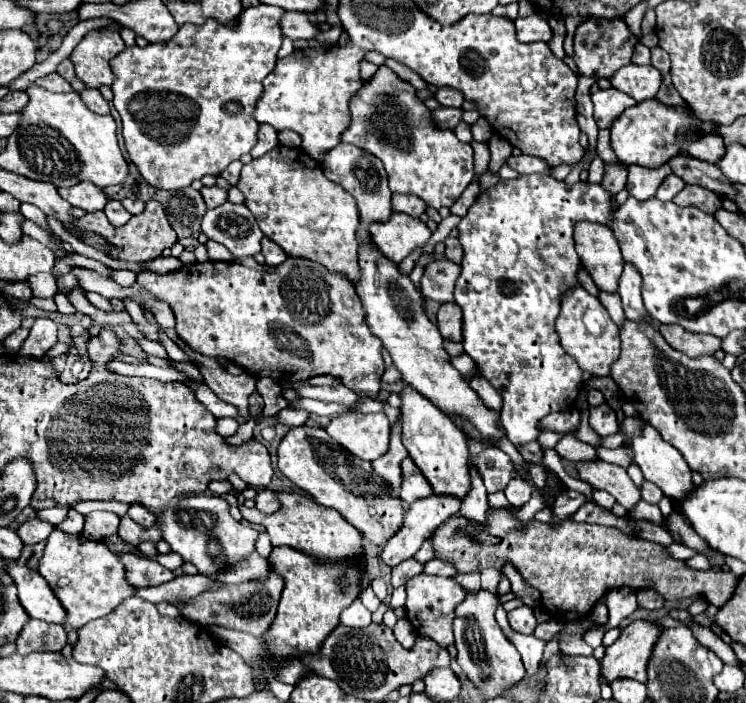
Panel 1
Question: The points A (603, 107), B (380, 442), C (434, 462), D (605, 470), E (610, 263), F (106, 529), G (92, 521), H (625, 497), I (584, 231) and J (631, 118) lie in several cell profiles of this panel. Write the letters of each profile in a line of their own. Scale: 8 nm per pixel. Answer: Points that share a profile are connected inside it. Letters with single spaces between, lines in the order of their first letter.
A
B
C
D H
E I
F G
J

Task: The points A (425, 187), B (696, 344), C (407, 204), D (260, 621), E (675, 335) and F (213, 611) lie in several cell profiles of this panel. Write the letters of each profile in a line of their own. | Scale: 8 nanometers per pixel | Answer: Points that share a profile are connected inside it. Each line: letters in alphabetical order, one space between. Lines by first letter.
A
B E
C
D F

